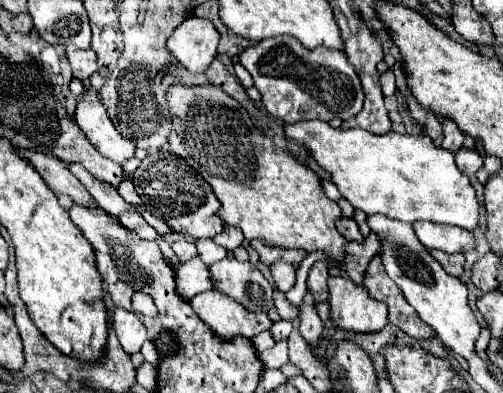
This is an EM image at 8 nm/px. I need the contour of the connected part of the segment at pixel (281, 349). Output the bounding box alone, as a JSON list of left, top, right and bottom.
[260,341,288,369]

